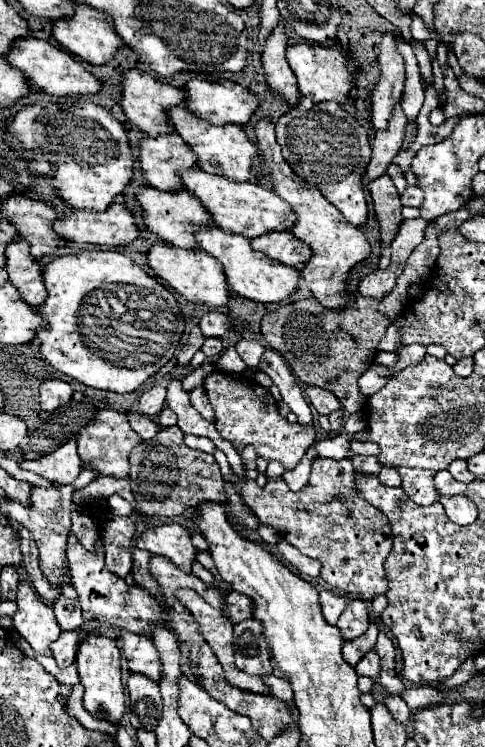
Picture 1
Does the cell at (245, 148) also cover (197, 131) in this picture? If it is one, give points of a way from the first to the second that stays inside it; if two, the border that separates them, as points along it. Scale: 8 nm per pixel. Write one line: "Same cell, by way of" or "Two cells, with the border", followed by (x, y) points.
Same cell, by way of (218, 144)

